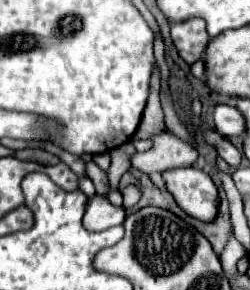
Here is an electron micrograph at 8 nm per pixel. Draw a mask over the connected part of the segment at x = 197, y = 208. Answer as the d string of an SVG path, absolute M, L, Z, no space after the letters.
M194 167L170 169L162 175L178 207L190 217L204 223L212 223L218 217L218 189L210 175Z

